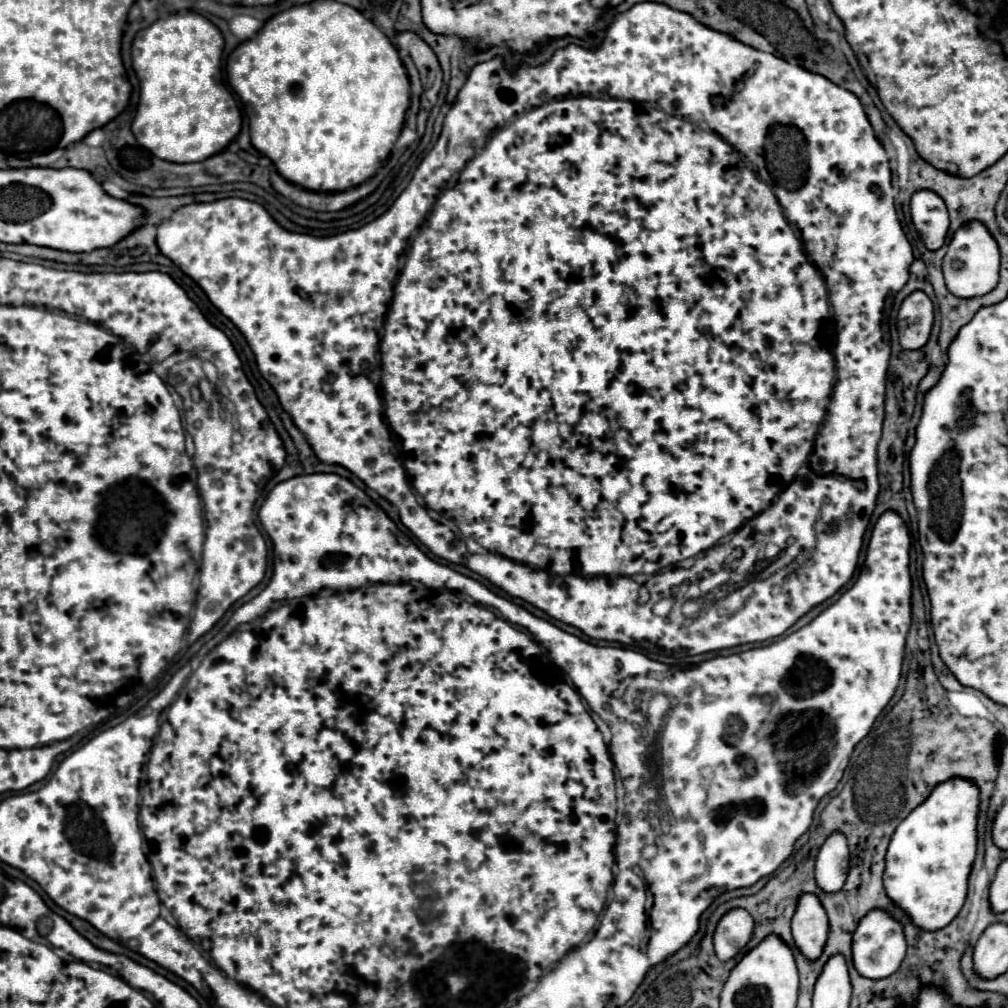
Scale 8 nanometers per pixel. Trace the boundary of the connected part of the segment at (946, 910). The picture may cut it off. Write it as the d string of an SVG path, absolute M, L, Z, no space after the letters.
M949 779L947 783L939 783L939 787L935 787L935 791L899 823L891 837L883 875L885 893L911 917L911 923L923 931L943 929L957 917L965 903L967 877L977 853L977 811L979 789L975 783L967 783L965 779Z

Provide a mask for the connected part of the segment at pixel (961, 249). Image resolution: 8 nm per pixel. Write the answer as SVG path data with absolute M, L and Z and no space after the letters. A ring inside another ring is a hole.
M971 221L959 227L943 257L943 275L947 289L961 299L987 295L989 291L995 289L999 281L999 247L991 233L983 227L983 223Z

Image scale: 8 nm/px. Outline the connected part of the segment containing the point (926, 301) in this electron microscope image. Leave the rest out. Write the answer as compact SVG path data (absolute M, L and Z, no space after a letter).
M913 291L905 297L899 315L897 315L897 331L903 349L921 349L933 327L933 303L923 291Z

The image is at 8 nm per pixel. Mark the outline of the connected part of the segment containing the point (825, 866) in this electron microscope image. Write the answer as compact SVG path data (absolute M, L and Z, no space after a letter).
M835 833L819 849L815 863L815 881L825 893L837 893L845 885L847 871L849 871L847 839Z

